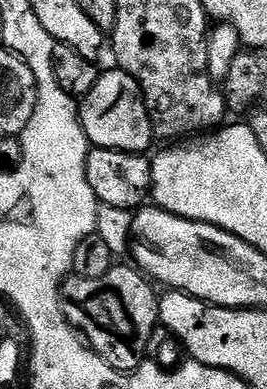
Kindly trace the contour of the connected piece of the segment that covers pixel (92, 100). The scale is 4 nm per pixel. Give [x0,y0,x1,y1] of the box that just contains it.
[78,67,156,154]

